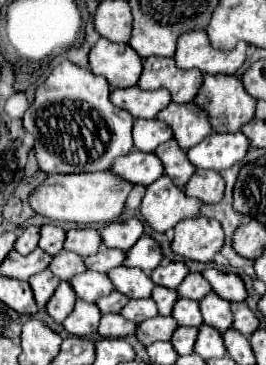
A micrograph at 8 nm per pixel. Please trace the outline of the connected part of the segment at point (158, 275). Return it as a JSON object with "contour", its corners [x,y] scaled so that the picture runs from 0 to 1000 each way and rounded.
{"contour":[[[647,715],[647,721],[594,726],[564,748],[564,764],[579,770],[579,781],[662,792],[684,775],[684,764],[699,759],[699,748],[707,748],[707,737],[699,737],[699,726],[684,715]]]}

